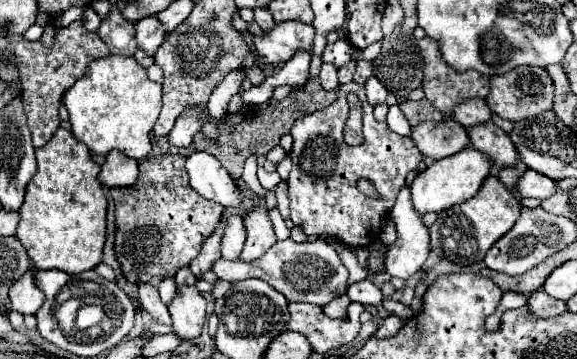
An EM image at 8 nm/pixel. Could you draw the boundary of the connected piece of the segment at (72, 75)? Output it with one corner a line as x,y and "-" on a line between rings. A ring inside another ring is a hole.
72,22
66,28
60,28
54,38
54,46
46,48
38,40
28,42
20,40
16,44
16,66
20,70
20,82
22,82
22,102
28,116
28,128
32,132
32,142
36,148
44,146
54,130
60,126
58,118
58,104
60,96
64,94
64,88
70,88
78,78
84,76
86,66
96,58
106,58
110,54
108,46
102,42
102,38
94,32
88,32
82,22

